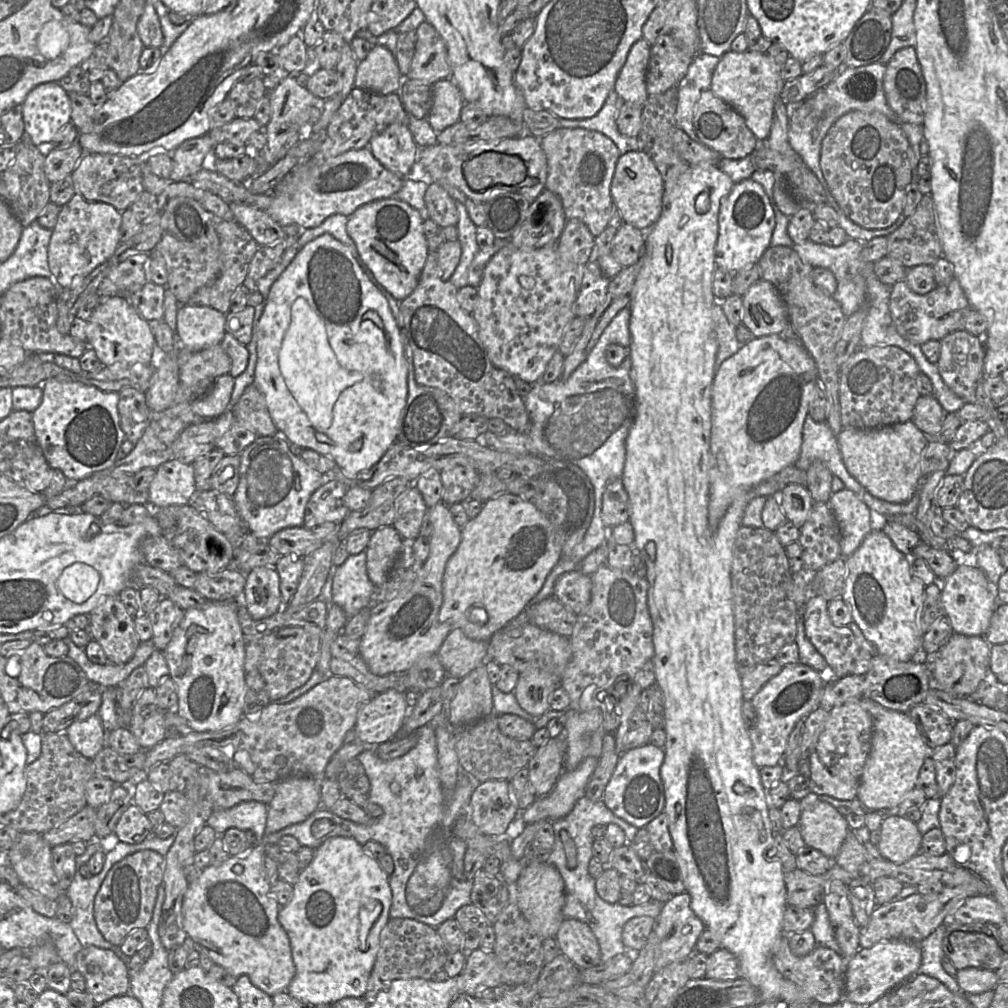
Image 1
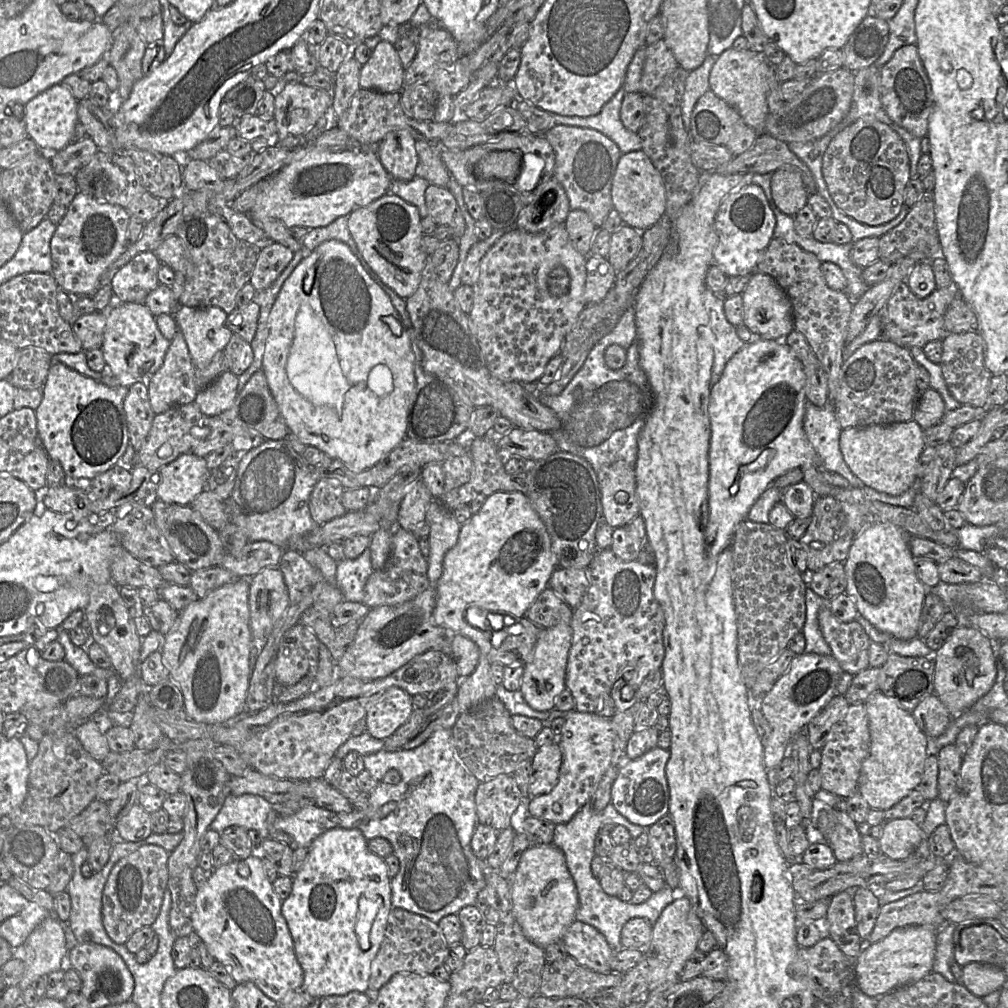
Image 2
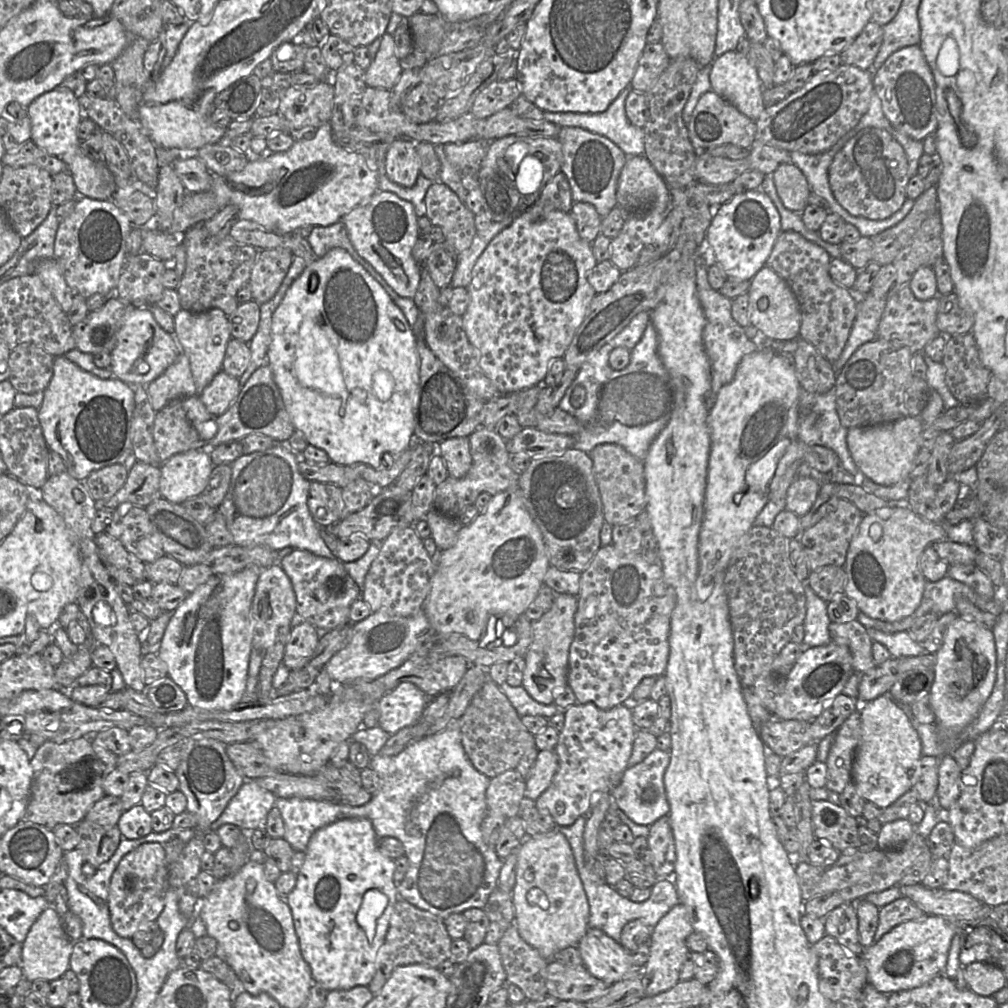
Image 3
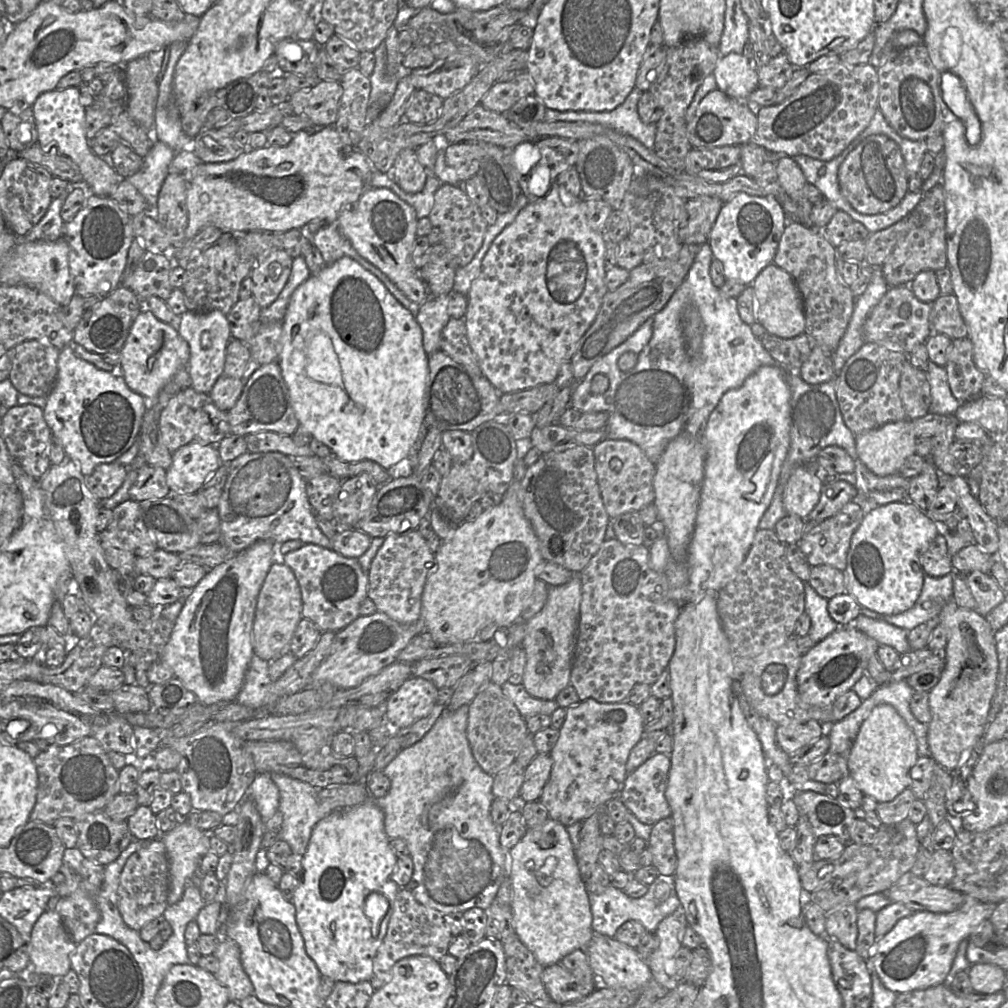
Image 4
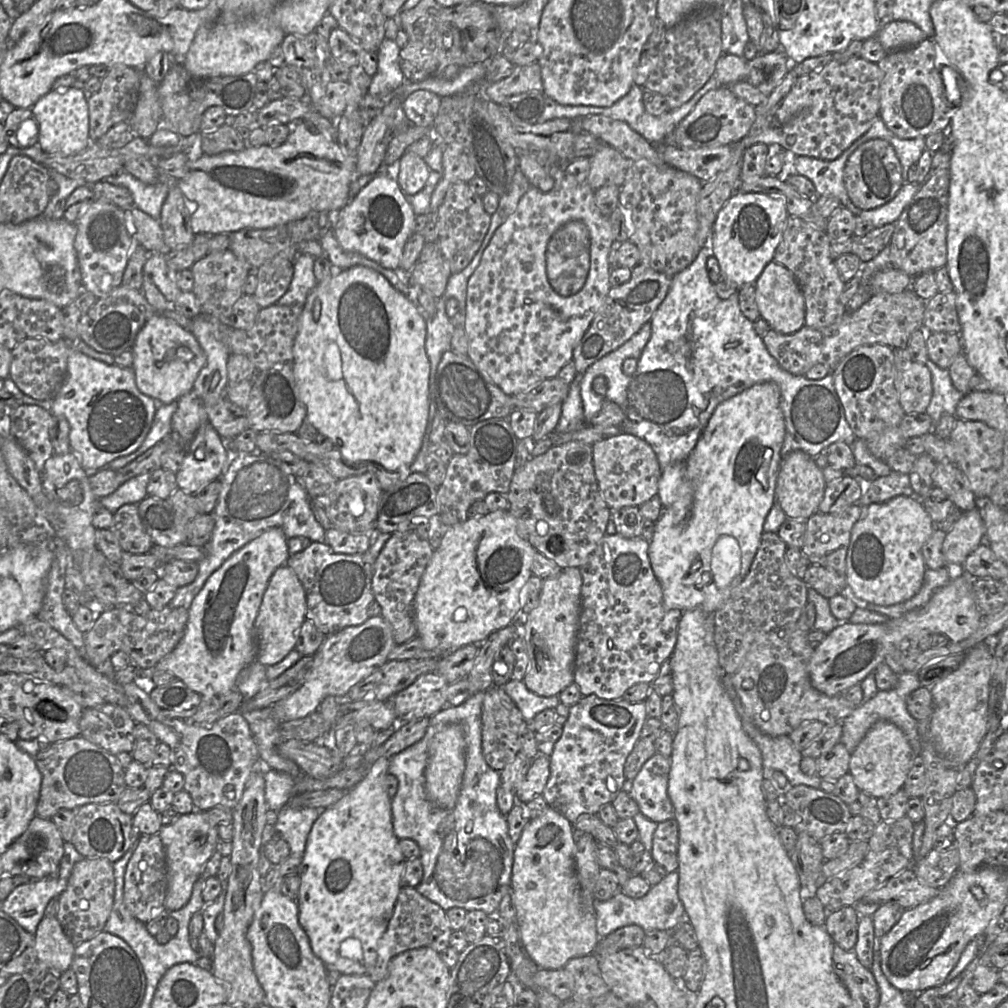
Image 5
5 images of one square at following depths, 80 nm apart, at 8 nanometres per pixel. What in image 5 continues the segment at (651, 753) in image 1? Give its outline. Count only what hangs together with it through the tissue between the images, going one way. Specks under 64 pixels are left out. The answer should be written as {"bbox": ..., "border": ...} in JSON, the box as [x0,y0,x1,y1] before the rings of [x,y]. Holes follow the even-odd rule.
{"bbox":[627,753,674,823],"border":[[[655,753],[644,763],[633,781],[627,784],[639,812],[656,823],[674,818],[674,809],[667,794],[669,772],[670,758]]]}

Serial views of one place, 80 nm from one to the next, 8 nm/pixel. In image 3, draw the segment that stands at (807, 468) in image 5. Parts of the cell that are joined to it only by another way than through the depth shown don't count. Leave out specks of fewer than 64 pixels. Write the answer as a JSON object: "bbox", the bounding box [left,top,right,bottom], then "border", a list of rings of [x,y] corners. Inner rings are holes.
{"bbox":[786,477,820,517],"border":[[[796,477],[786,493],[786,509],[801,517],[816,501],[820,484],[813,477]]]}

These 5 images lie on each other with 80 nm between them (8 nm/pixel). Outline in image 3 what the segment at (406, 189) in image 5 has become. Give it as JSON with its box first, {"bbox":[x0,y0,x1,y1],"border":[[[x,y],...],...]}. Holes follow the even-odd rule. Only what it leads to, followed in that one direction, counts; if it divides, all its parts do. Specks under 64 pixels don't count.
{"bbox":[385,138,420,187],"border":[[[399,138],[391,144],[385,159],[385,174],[391,181],[403,187],[412,187],[420,175],[420,167],[414,141]]]}

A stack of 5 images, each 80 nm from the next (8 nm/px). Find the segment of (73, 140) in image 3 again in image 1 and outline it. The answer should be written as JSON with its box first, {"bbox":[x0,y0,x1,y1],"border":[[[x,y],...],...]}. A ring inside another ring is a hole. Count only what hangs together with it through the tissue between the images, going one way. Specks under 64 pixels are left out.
{"bbox":[22,82,71,149],"border":[[[58,82],[36,86],[22,104],[26,138],[36,147],[53,149],[55,137],[71,122],[69,94]]]}

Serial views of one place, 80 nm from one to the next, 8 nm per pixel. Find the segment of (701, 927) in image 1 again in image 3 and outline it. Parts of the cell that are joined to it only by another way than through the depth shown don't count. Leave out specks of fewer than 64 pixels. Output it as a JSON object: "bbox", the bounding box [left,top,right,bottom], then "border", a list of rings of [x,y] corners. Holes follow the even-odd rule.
{"bbox":[642,903,694,996],"border":[[[683,903],[672,907],[657,923],[652,930],[649,941],[650,953],[645,966],[642,968],[642,980],[644,995],[655,996],[665,992],[677,984],[685,957],[689,952],[686,939],[694,932],[693,927],[687,919],[687,909]]]}

